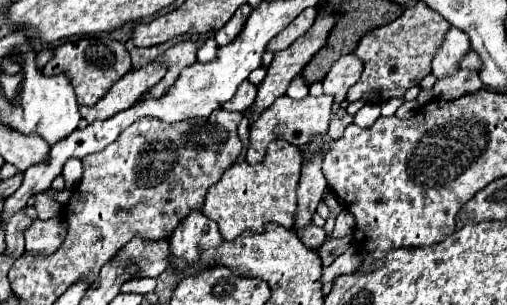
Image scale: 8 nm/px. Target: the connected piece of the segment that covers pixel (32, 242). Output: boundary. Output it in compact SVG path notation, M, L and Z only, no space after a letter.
M50 218L50 220L32 220L32 224L24 230L24 238L26 238L26 250L30 252L38 252L38 254L50 254L58 248L58 244L62 244L66 234L66 224L64 220L58 218Z

